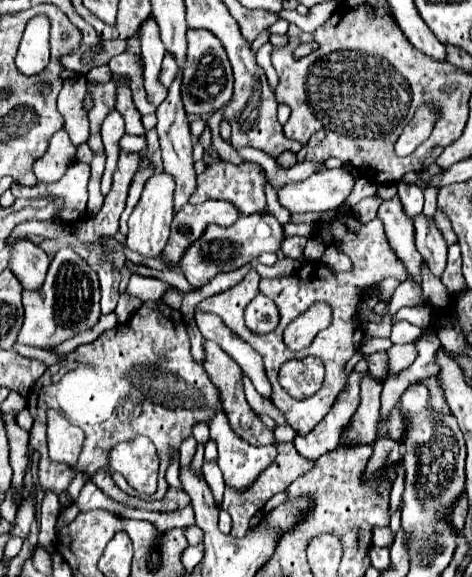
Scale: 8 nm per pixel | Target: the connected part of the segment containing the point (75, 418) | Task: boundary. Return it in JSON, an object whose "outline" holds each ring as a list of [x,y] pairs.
{"outline":[[[162,301],[144,303],[124,327],[108,329],[96,341],[80,345],[74,351],[74,361],[76,369],[62,375],[58,383],[42,387],[42,381],[36,381],[36,395],[28,393],[28,409],[34,417],[30,447],[40,451],[38,475],[42,489],[62,493],[74,479],[74,471],[68,465],[54,463],[48,457],[46,407],[52,407],[86,435],[76,471],[88,471],[92,475],[108,465],[112,445],[138,435],[150,437],[160,459],[158,491],[150,499],[164,497],[164,491],[168,491],[164,473],[170,465],[172,447],[180,447],[192,433],[194,423],[210,421],[212,413],[222,409],[220,393],[216,393],[204,367],[192,361],[182,313]]]}

